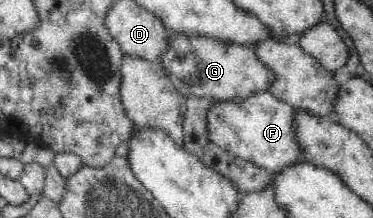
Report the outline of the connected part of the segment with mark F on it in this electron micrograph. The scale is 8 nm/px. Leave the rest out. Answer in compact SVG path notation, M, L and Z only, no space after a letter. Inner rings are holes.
M270 91L255 94L243 102L221 101L209 112L211 141L229 153L267 169L271 174L281 174L287 167L306 160L306 150L299 145L294 128L297 109L275 98Z

